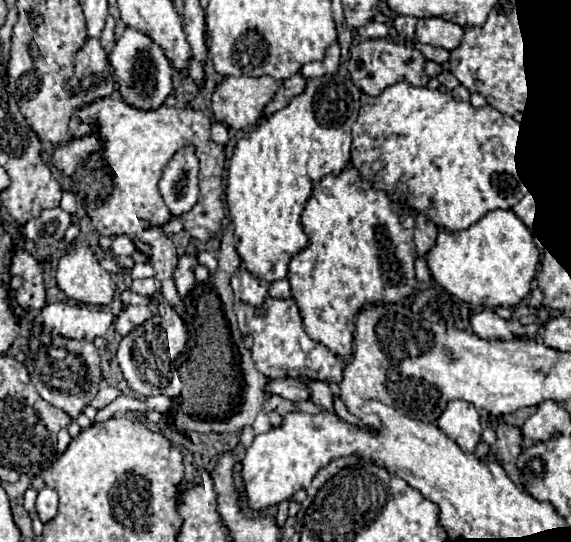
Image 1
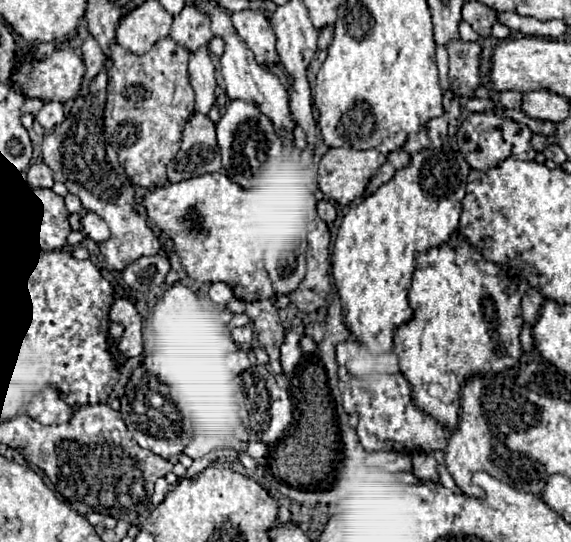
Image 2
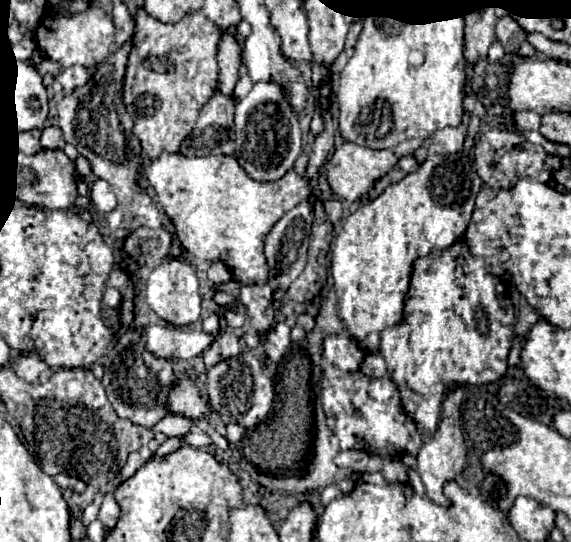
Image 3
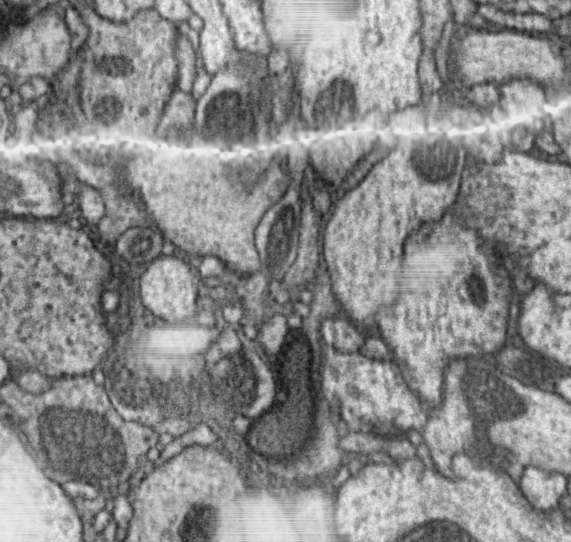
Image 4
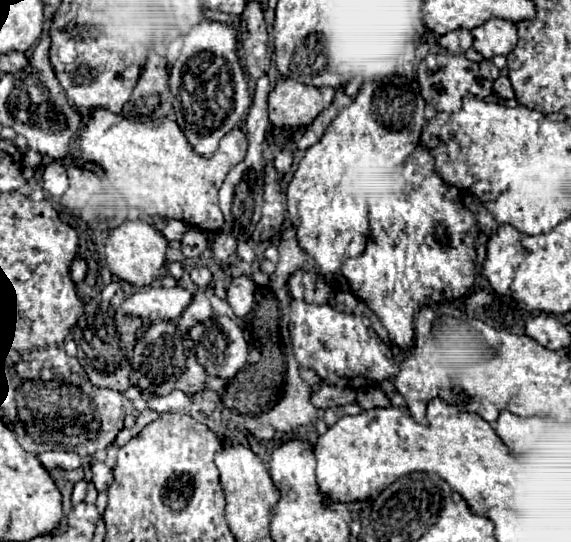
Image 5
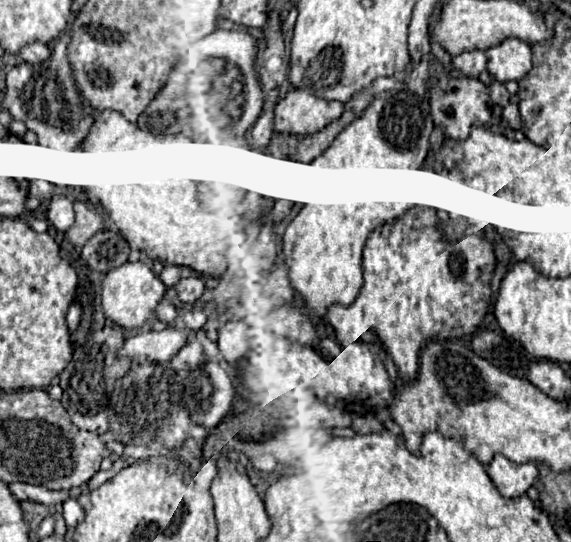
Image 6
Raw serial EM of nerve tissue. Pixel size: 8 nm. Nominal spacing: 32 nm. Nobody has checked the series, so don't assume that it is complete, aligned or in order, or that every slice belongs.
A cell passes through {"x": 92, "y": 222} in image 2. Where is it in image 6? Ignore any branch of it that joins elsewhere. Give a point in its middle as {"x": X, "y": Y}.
{"x": 62, "y": 212}

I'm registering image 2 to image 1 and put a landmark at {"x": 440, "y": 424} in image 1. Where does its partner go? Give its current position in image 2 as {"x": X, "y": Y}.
{"x": 547, "y": 498}

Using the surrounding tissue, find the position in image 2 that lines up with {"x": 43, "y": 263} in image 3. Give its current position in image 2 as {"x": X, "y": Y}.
{"x": 46, "y": 305}

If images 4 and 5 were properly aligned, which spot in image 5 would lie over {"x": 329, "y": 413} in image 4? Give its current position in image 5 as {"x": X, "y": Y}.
{"x": 303, "y": 369}

